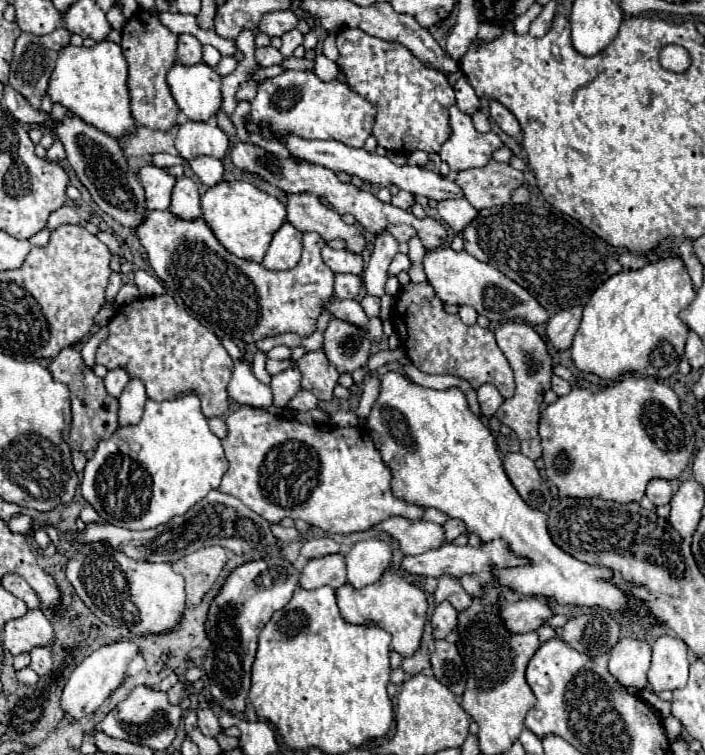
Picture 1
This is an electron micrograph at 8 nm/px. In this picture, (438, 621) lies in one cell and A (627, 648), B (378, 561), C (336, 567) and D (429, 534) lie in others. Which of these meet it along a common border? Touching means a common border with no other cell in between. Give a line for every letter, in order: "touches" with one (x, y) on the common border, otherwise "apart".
A: apart
B: apart
C: apart
D: apart

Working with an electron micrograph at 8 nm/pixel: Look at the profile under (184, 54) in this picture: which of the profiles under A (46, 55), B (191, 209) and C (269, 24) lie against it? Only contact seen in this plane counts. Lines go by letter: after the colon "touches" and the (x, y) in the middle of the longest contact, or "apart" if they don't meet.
A: apart
B: apart
C: apart

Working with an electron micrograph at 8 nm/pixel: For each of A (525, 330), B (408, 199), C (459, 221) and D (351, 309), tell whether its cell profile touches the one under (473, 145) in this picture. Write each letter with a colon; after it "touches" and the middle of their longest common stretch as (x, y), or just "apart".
A: apart
B: apart
C: apart
D: apart

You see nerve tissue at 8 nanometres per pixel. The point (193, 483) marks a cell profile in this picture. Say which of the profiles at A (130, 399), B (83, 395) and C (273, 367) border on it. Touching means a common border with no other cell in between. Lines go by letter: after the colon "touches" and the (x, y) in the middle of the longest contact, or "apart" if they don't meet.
A: touches (139, 420)
B: touches (105, 438)
C: apart

